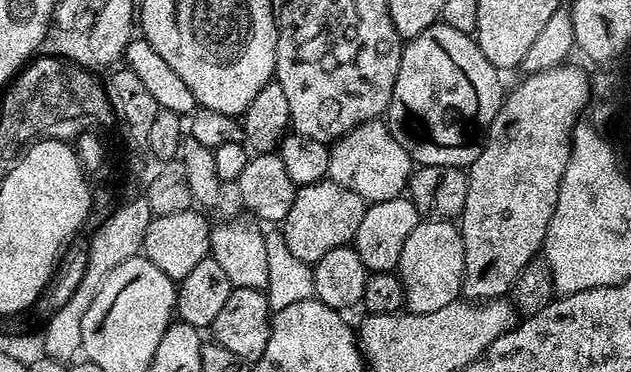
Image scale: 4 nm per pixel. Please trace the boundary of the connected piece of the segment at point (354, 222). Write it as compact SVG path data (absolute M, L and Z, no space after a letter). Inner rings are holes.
M325 180L301 186L282 223L286 248L290 248L291 254L298 256L298 260L314 264L333 248L351 243L358 232L358 224L362 224L365 209L365 200L358 196L358 192L350 192L350 188L342 188L342 184L337 182Z

